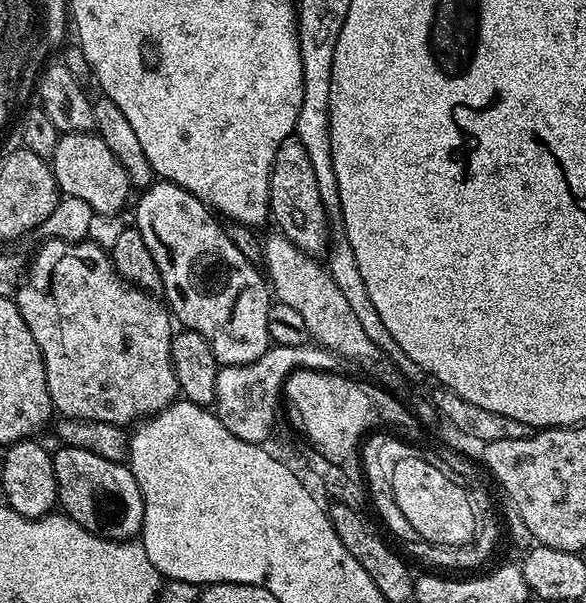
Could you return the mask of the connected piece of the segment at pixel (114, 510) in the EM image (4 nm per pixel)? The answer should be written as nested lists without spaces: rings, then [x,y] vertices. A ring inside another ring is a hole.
[[[67,446],[57,449],[52,452],[52,465],[56,479],[56,495],[63,515],[69,516],[86,530],[105,536],[107,540],[132,540],[139,537],[140,527],[144,524],[144,499],[131,467],[118,460],[98,458],[98,454],[90,454],[90,450],[78,450]]]

